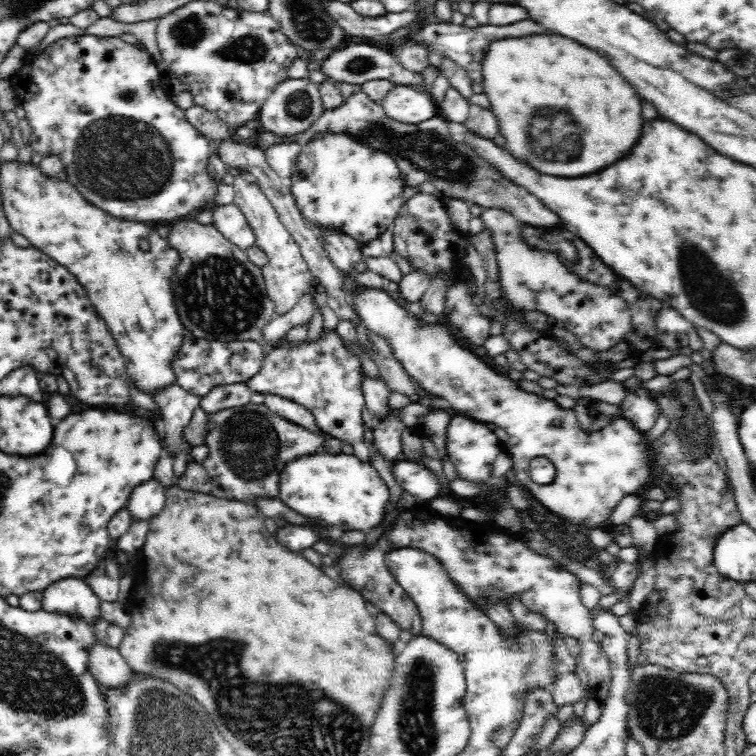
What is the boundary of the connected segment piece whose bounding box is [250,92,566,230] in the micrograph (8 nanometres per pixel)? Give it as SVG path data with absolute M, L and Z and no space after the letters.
M358 92L358 94L352 94L350 98L346 98L346 102L340 108L324 110L324 114L304 134L286 138L286 136L276 136L268 130L260 130L250 140L250 144L266 154L266 150L276 144L296 142L296 144L304 146L324 134L342 134L344 132L346 136L352 136L352 140L360 140L360 144L392 156L404 182L406 182L406 188L410 192L420 188L424 182L432 182L442 198L464 200L470 206L474 206L474 204L480 206L482 210L488 210L488 208L504 210L504 212L516 216L516 220L522 222L524 226L534 226L534 228L544 228L544 230L556 230L556 228L566 230L564 220L560 220L560 216L554 210L546 208L524 186L504 178L504 172L500 172L488 160L484 160L472 146L454 142L448 126L450 126L450 122L442 116L434 116L430 120L424 120L422 124L398 124L386 116L382 104L376 104L364 92Z

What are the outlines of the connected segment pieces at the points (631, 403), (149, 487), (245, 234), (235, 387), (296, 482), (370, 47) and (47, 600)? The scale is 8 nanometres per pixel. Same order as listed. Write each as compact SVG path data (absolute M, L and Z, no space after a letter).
M638 388L634 392L630 392L622 404L620 404L622 416L626 420L632 422L632 426L640 432L650 432L658 420L658 416L662 414L660 410L660 402L652 396L652 392L648 392L646 388Z
M148 480L144 484L140 484L130 500L128 500L128 512L132 516L132 522L150 522L152 518L156 518L164 506L166 506L166 488L162 488L162 484L158 480Z
M228 204L228 206L216 206L210 208L212 212L212 226L218 228L220 234L224 234L224 238L228 238L232 244L240 246L240 248L248 248L256 244L254 232L244 216L244 212L236 206L236 204Z
M228 384L228 386L216 386L200 400L200 408L206 414L216 414L226 408L242 408L250 404L252 392L246 388L246 384Z
M312 454L300 456L298 460L288 460L288 464L280 472L280 500L288 504L294 512L310 518L326 520L328 524L340 526L344 532L348 530L370 530L378 526L390 504L388 484L380 478L372 464L360 462L352 456L332 456L332 454Z
M354 44L350 46L348 50L334 50L324 66L320 70L326 72L328 80L340 80L340 82L346 82L346 84L366 84L370 80L388 80L392 82L394 86L410 86L410 88L418 88L422 84L422 76L420 74L414 74L410 70L406 70L402 64L402 56L396 56L392 52L386 52L374 44Z
M68 578L60 580L44 590L42 608L46 612L70 614L80 620L88 620L94 624L100 618L100 598L92 592L92 588L84 580Z

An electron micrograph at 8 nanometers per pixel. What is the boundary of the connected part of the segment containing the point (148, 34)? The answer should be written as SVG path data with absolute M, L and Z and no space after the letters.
M98 18L92 26L88 28L76 28L74 24L60 24L56 28L50 28L50 32L46 34L46 38L42 40L40 48L36 50L36 54L40 54L46 46L50 46L52 42L60 40L60 38L72 38L72 36L84 36L84 34L92 34L98 38L120 38L124 34L132 34L136 36L144 48L148 50L148 56L152 56L154 60L164 60L160 56L158 50L158 40L156 40L156 32L158 32L158 20L144 20L144 22L120 22L114 18Z

